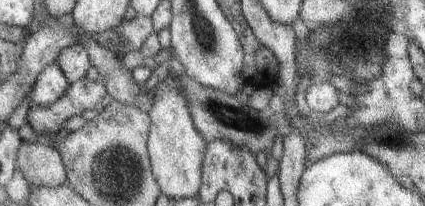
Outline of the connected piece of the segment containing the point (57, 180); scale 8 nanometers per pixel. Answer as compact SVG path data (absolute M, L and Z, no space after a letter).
M44 139L39 141L23 141L16 158L16 167L23 173L32 187L55 188L66 184L68 179L66 165L58 149L48 146Z

